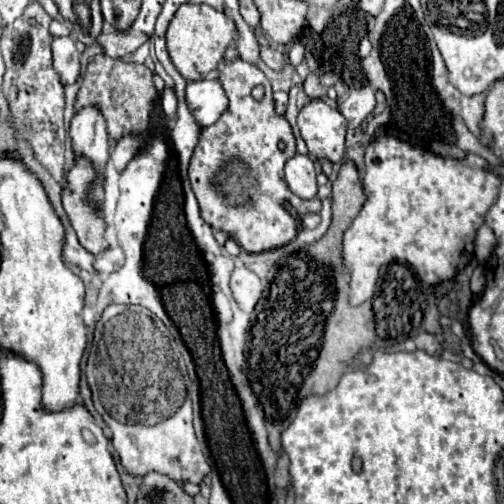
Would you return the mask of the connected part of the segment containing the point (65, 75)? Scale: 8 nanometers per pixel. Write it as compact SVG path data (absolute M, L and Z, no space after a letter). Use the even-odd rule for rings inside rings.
M70 36L64 38L54 38L52 42L52 60L54 60L54 70L60 76L60 82L64 86L74 84L80 76L80 52L76 42Z

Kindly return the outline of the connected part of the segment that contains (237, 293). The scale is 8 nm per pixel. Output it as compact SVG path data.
M238 266L232 272L230 288L232 288L232 294L234 294L236 302L238 302L238 306L244 312L250 314L254 310L260 294L262 294L262 282L260 282L260 278L252 270L248 270L244 266Z

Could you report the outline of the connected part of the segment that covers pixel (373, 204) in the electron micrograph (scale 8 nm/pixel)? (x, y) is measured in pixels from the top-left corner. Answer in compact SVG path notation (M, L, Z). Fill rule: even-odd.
M396 138L372 140L366 150L366 174L364 174L366 202L352 226L344 232L344 264L352 272L350 280L350 304L358 306L372 300L376 292L376 280L382 266L392 260L406 260L418 272L420 280L428 284L440 284L456 276L474 256L474 236L484 224L488 208L496 202L500 190L500 178L486 172L486 160L468 154L466 160L448 160L436 156L418 146L410 146Z

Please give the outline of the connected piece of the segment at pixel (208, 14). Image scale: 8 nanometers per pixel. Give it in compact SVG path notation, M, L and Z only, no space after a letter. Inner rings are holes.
M182 4L168 26L168 52L176 70L186 80L202 80L222 62L222 52L234 42L234 22L206 4Z

